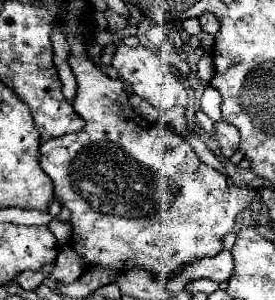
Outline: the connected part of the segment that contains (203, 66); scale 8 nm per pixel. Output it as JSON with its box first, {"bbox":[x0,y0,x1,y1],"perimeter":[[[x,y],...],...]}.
{"bbox":[197,53,215,81],"perimeter":[[[205,53],[199,63],[197,63],[197,73],[203,81],[211,81],[213,73],[215,73],[215,67],[213,67],[213,55],[211,53]]]}

